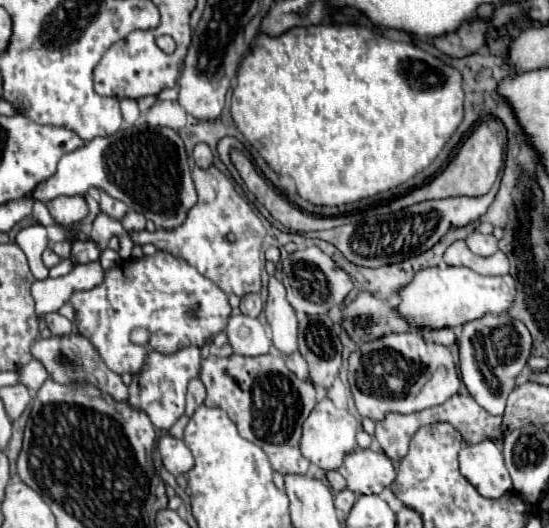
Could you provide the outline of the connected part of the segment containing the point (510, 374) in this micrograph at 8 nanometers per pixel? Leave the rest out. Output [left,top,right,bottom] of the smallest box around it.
[457,314,531,416]

